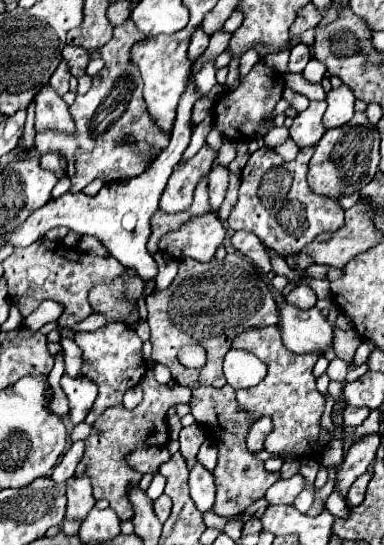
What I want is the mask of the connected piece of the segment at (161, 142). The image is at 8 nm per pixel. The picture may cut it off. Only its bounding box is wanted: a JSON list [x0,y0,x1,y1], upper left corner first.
[35,19,169,191]

